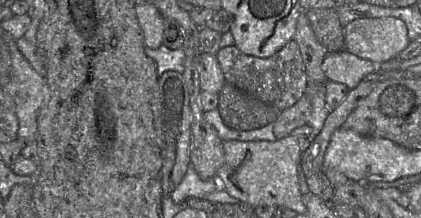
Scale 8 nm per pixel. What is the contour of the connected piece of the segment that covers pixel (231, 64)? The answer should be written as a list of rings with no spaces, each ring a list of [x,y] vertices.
[[[293,40],[269,58],[246,55],[234,45],[220,49],[216,58],[226,83],[280,111],[293,106],[305,94],[308,78],[299,46]]]

